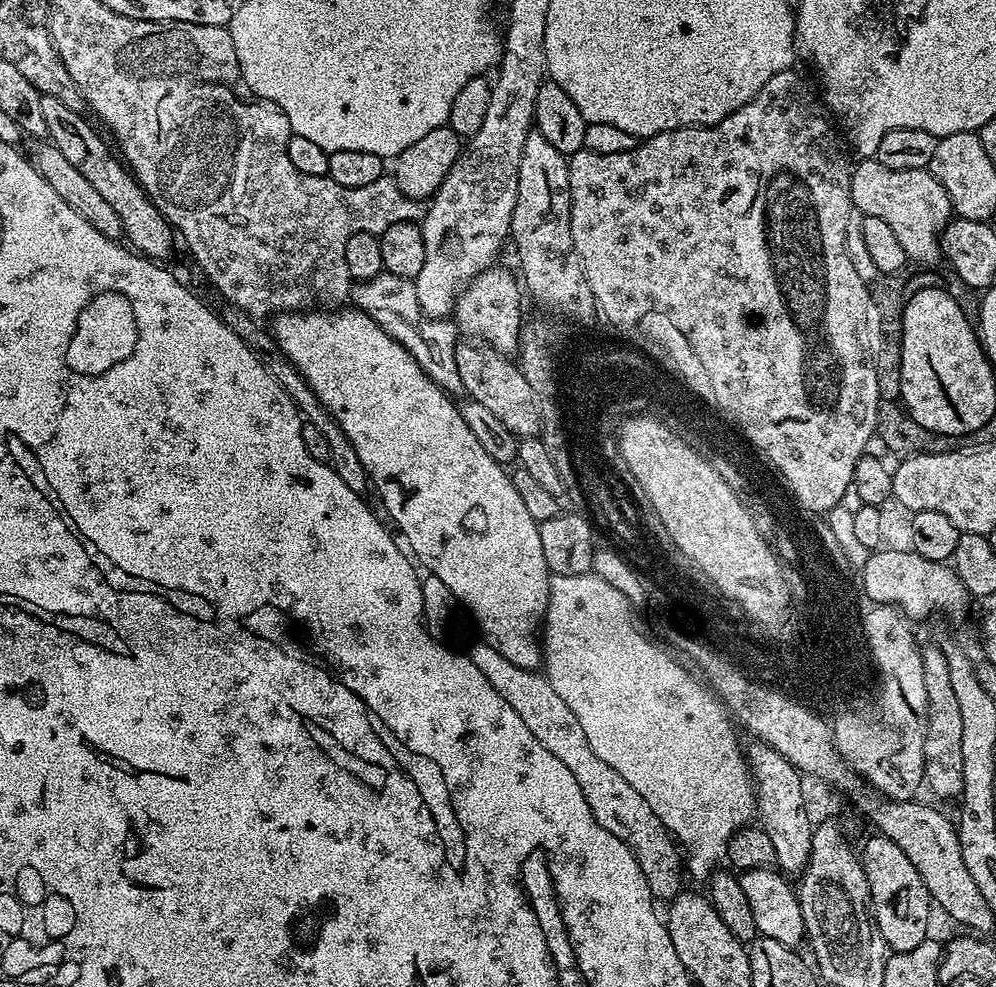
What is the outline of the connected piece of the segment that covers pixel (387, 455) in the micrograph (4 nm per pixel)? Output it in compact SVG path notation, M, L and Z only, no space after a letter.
M340 306L335 310L281 312L271 321L271 324L270 335L280 355L286 357L299 370L301 378L310 386L310 390L314 390L318 402L322 402L322 406L336 419L338 426L342 426L342 430L350 438L350 446L354 446L354 450L358 450L358 458L362 458L362 466L368 471L368 478L374 485L374 492L376 488L377 494L380 495L378 497L379 503L384 504L386 510L390 510L390 518L395 531L401 537L404 535L408 539L409 545L407 544L407 547L410 549L411 555L421 565L424 563L431 575L442 578L446 590L450 590L450 594L454 594L457 605L463 611L465 608L476 619L476 624L480 627L481 632L479 635L487 641L490 647L506 658L507 662L512 662L514 666L539 669L542 664L542 644L537 636L549 606L548 581L550 579L550 573L546 566L546 554L542 554L540 525L537 520L530 518L526 505L522 503L522 498L518 495L518 490L514 490L514 482L506 468L504 472L503 466L498 462L499 459L486 454L486 450L482 450L482 442L478 442L478 438L474 438L474 434L470 434L470 426L466 426L457 401L423 372L422 366L414 360L407 349L391 337L378 322L374 322L372 318L355 306Z

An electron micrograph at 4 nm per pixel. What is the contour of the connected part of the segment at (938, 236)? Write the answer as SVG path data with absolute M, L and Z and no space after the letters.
M874 158L861 159L858 166L855 165L851 178L851 200L853 207L860 214L880 218L889 223L890 230L898 237L898 243L902 250L906 250L909 261L916 264L932 264L942 256L942 241L944 232L948 229L948 221L953 219L952 203L938 178L927 168L918 170L890 170L888 166L882 165Z

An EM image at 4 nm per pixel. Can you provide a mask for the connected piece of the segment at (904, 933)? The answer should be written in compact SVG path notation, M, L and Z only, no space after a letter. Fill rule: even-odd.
M872 834L865 842L862 863L869 883L872 916L887 947L892 952L914 950L914 946L927 939L926 922L930 907L930 897L918 870L914 870L910 858L902 854L902 846L879 834Z

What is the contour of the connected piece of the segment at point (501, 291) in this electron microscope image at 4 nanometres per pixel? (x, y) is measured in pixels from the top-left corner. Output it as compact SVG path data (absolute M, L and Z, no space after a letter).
M499 266L489 268L461 292L460 297L456 299L454 309L455 324L465 337L475 338L505 354L515 353L519 349L522 329L522 321L520 322L522 288L517 277L513 276Z

